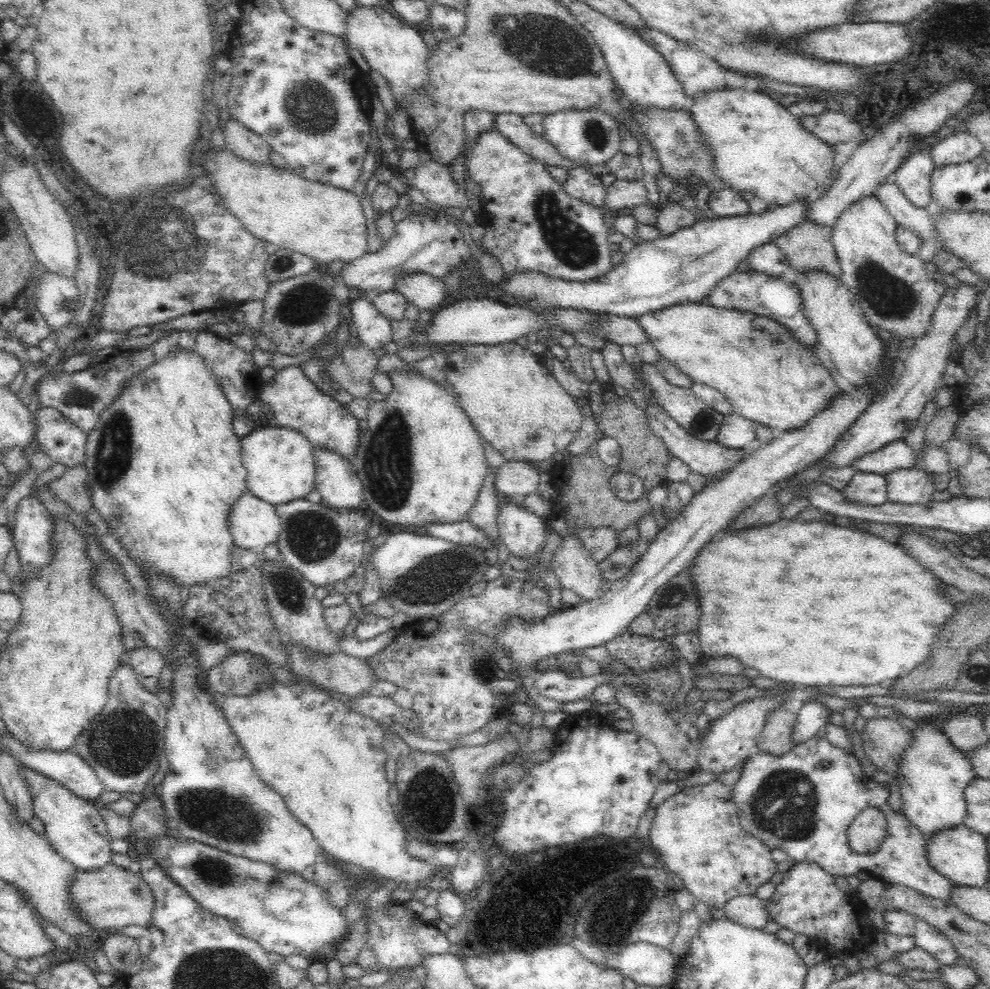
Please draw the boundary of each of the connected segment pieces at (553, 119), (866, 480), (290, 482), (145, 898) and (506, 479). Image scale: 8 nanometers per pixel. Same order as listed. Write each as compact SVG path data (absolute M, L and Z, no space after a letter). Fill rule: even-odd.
M560 110L556 114L544 115L543 121L545 139L552 143L564 158L577 164L605 164L620 152L619 123L603 110Z
M858 470L842 493L854 503L878 506L888 501L886 477Z
M277 424L255 428L245 437L241 437L239 453L247 470L247 491L274 506L305 498L315 489L313 448L303 434Z
M111 863L96 871L77 870L74 880L70 883L72 905L92 930L106 934L132 924L146 928L151 924L154 910L152 889L140 875L133 874L129 869Z
M522 460L506 461L496 469L493 482L495 490L503 497L526 497L537 492L537 486L540 484L539 473L532 463Z

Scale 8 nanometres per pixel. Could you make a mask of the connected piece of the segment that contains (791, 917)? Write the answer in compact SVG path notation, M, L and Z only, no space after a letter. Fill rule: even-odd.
M800 862L784 872L784 879L775 887L775 892L768 900L764 900L770 920L778 922L781 927L788 928L794 933L805 934L809 946L821 950L827 956L847 953L858 954L868 948L877 930L868 917L870 909L856 893L845 893L836 887L833 875L828 874L814 862Z

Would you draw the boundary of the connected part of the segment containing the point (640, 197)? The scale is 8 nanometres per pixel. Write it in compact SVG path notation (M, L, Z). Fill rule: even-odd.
M617 178L606 190L604 208L626 212L648 202L646 195L643 181Z

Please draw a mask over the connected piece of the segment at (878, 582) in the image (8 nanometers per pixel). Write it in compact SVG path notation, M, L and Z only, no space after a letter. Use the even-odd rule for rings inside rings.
M779 519L770 526L752 527L744 532L742 530L744 528L722 530L715 539L700 548L698 556L690 564L693 566L692 569L685 570L692 577L698 595L700 620L698 620L696 634L705 657L716 659L731 656L737 658L744 667L758 670L760 676L784 683L792 682L797 687L885 685L912 672L930 656L930 646L934 644L940 626L944 626L956 612L957 604L950 601L946 593L940 595L941 580L932 571L925 569L897 543L888 542L882 537L853 528L844 521L827 523L825 520L800 522L794 519L786 521Z

